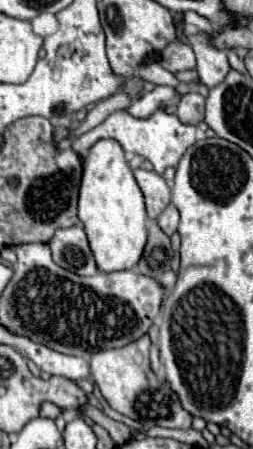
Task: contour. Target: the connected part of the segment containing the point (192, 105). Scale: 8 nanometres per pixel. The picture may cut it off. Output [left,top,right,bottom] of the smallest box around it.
[177,93,205,125]

